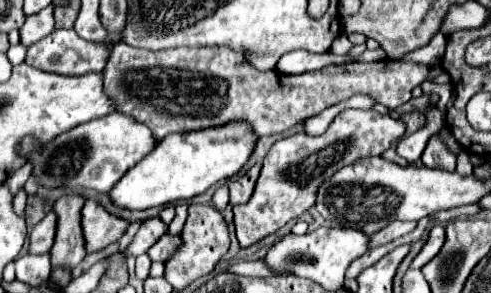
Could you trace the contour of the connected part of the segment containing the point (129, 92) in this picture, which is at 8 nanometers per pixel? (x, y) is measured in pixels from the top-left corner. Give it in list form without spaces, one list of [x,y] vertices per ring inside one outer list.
[[[117,43],[103,69],[103,81],[117,109],[145,123],[157,139],[169,133],[207,129],[237,119],[249,121],[253,131],[263,137],[283,133],[355,93],[371,95],[377,103],[395,109],[411,99],[413,87],[421,85],[429,77],[429,71],[429,65],[383,59],[377,63],[331,65],[303,75],[283,75],[279,71],[263,73],[243,53],[227,47],[149,51]]]

